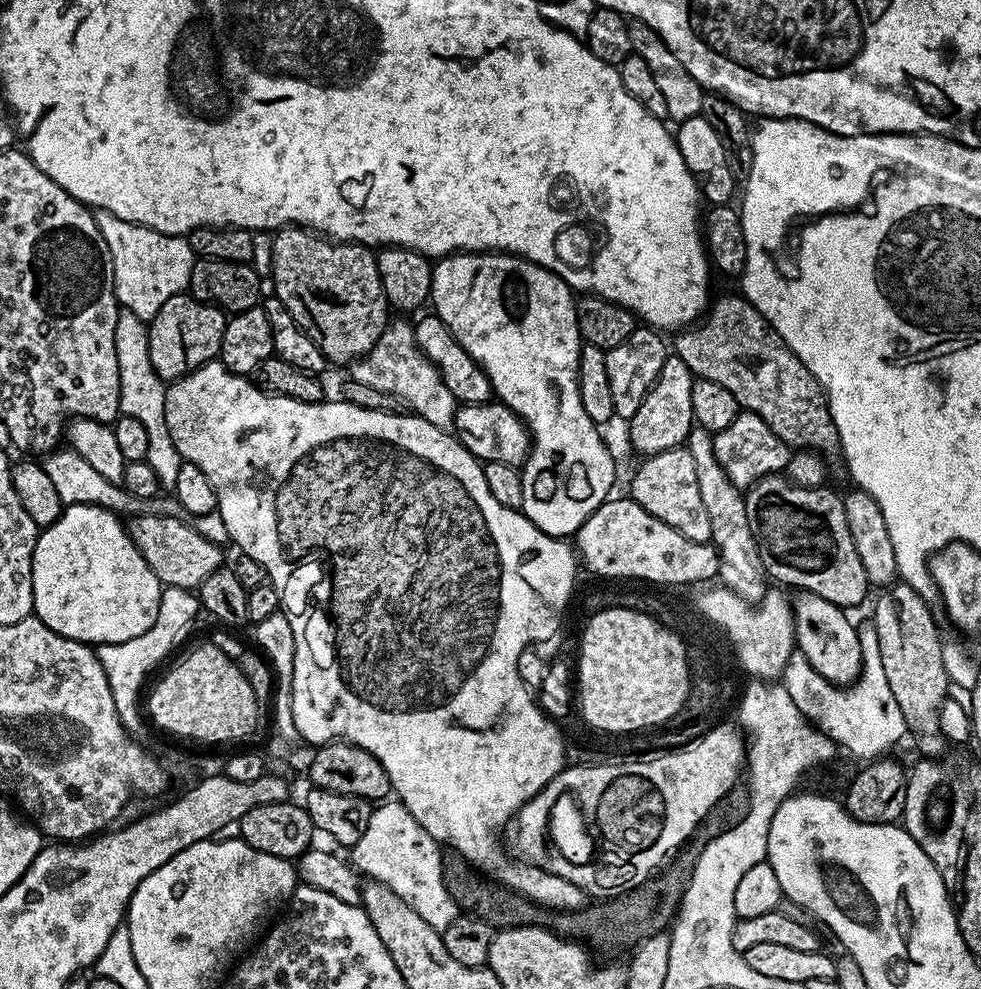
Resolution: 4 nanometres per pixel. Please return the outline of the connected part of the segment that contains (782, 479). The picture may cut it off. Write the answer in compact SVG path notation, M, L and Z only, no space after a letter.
M787 475L764 476L744 492L746 518L750 518L750 534L754 534L762 566L771 579L773 576L780 584L789 584L800 592L813 592L818 594L818 598L826 598L826 602L852 610L855 604L867 598L870 585L866 570L858 558L858 550L854 550L850 526L846 526L846 510L841 493L831 492L830 488L797 488Z

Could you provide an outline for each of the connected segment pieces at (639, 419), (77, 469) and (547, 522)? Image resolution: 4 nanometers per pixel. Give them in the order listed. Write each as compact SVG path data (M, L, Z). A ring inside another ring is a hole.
M669 354L662 366L662 374L658 374L646 398L642 398L642 406L638 406L634 418L627 421L628 440L633 450L647 458L662 454L662 450L681 447L694 427L693 391L694 377L690 366L686 366L682 358Z
M60 448L50 452L43 459L43 466L46 474L53 481L58 496L65 506L69 504L98 505L100 508L110 509L120 516L128 518L134 516L153 515L155 517L180 516L182 509L180 503L173 495L160 493L154 498L139 498L130 494L120 484L114 484L103 478L102 474L95 470L94 466L83 461L80 454L69 448Z
M458 252L451 256L445 256L435 261L432 269L432 299L431 311L454 334L454 338L474 358L474 362L480 364L480 369L487 374L492 383L495 399L513 408L520 419L528 425L528 434L532 437L532 446L528 449L528 458L522 465L520 477L522 478L522 511L538 530L542 530L545 536L557 538L572 538L576 532L590 518L590 514L596 512L596 507L609 499L612 483L616 480L616 460L612 457L610 449L604 445L600 437L601 429L592 421L590 414L586 412L586 406L582 406L582 394L578 394L578 362L582 341L578 330L578 318L576 317L576 300L573 289L562 278L558 278L550 270L538 266L529 260L523 260L520 256L513 256L511 252Z

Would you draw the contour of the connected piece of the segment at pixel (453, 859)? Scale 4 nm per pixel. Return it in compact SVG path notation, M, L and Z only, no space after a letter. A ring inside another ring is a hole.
M747 787L732 788L727 796L721 798L710 809L706 818L702 818L702 822L696 827L694 840L697 840L697 844L685 843L659 871L649 876L637 888L623 892L620 896L589 903L585 907L577 908L575 912L545 911L535 900L518 894L514 889L506 887L473 868L466 858L460 856L459 852L448 850L443 853L442 878L446 882L446 890L450 898L454 898L457 909L461 913L481 919L495 930L522 926L545 927L551 928L558 936L577 942L587 942L589 945L594 944L598 948L629 947L628 949L631 949L641 940L661 935L675 921L683 895L686 894L687 886L694 874L701 846L735 827L737 821L745 815L748 802L749 789Z

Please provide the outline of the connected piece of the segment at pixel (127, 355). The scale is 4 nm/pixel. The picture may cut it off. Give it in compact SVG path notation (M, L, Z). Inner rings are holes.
M121 311L114 342L120 371L120 411L142 422L150 440L147 462L154 466L154 474L158 474L161 489L175 489L182 461L174 446L174 438L170 438L170 430L166 426L166 382L154 370L154 362L150 362L148 324L138 318L138 314Z

